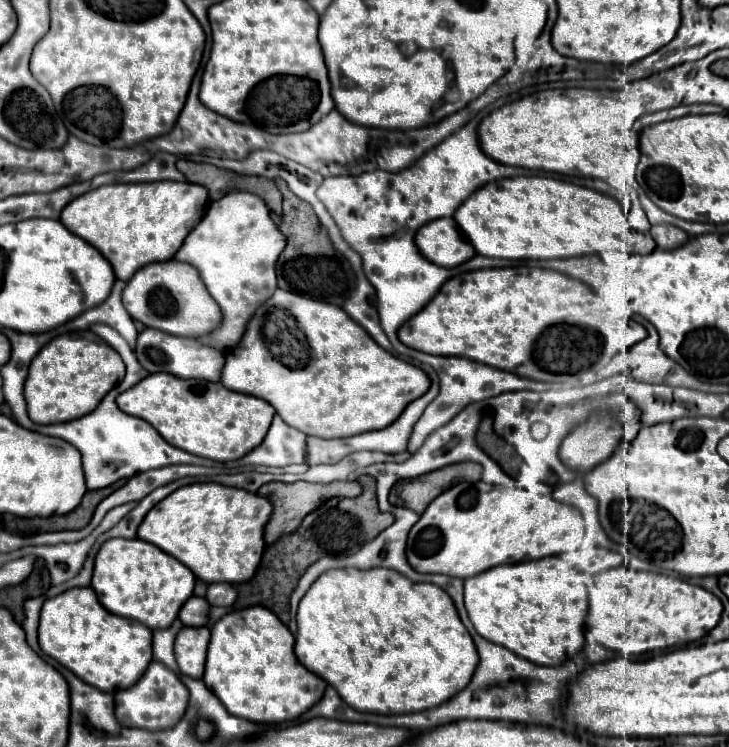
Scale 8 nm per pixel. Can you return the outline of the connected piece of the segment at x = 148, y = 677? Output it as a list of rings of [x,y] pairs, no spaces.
[[[151,661],[147,671],[135,685],[115,693],[115,717],[123,727],[161,731],[171,729],[179,723],[179,719],[185,715],[187,703],[189,703],[189,689],[181,683],[181,679],[163,663]]]

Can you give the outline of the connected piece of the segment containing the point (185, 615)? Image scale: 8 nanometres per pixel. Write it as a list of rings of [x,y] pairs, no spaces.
[[[191,597],[179,611],[179,619],[187,627],[203,627],[209,621],[209,609],[211,605],[207,603],[205,597]]]

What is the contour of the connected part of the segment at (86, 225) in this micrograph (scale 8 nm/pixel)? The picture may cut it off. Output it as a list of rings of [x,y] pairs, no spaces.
[[[159,181],[105,185],[87,191],[61,211],[61,223],[93,245],[113,267],[115,277],[129,281],[143,265],[169,261],[183,245],[187,233],[203,217],[207,189],[195,183]]]

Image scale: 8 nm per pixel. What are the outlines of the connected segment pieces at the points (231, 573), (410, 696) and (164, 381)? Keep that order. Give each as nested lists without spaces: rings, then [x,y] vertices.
[[[193,483],[157,503],[143,519],[139,537],[191,567],[201,581],[243,583],[257,573],[265,551],[265,525],[271,513],[271,501],[257,493],[221,483]]]
[[[351,567],[325,571],[311,585],[311,589],[305,593],[305,597],[301,599],[299,611],[297,611],[295,655],[297,655],[299,663],[305,665],[311,673],[321,677],[327,685],[335,687],[335,691],[339,693],[339,697],[343,697],[343,701],[347,705],[351,705],[353,709],[363,711],[363,713],[379,713],[379,715],[405,715],[405,713],[417,713],[417,711],[425,711],[425,709],[431,709],[435,705],[441,705],[451,695],[463,691],[469,685],[469,681],[475,673],[475,667],[479,663],[475,643],[473,643],[469,631],[465,629],[465,625],[461,623],[451,597],[441,587],[431,585],[431,583],[413,583],[407,577],[395,573],[393,569],[367,569],[367,571],[363,571],[363,569],[351,569]]]
[[[153,373],[117,397],[121,411],[151,423],[167,443],[213,461],[235,461],[255,449],[275,415],[275,409],[259,397],[237,393],[221,383],[179,379],[171,373]]]

